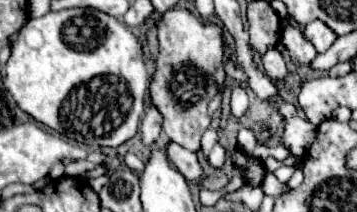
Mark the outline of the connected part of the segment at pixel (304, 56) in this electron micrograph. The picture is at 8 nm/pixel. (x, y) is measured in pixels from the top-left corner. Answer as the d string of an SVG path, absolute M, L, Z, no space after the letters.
M287 23L287 27L283 29L283 35L281 35L281 43L287 47L291 59L297 65L309 65L311 59L317 55L313 43L309 39L305 39L303 31L297 25Z

